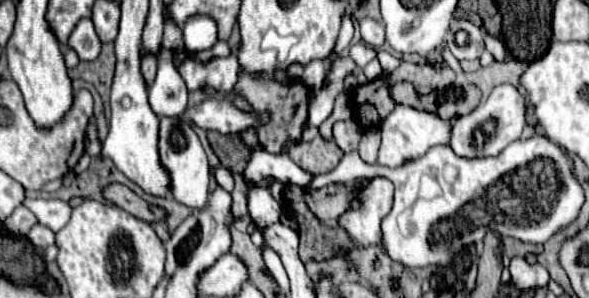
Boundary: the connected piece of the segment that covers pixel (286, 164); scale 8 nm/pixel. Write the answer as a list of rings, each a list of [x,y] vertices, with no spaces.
[[[246,128],[242,132],[238,132],[240,140],[248,146],[250,150],[250,160],[246,166],[246,174],[252,174],[252,178],[266,178],[272,176],[282,184],[296,184],[300,188],[304,188],[310,182],[310,174],[300,170],[300,166],[296,166],[290,158],[284,158],[282,154],[270,154],[266,152],[260,142],[258,142],[258,134],[254,128]]]

